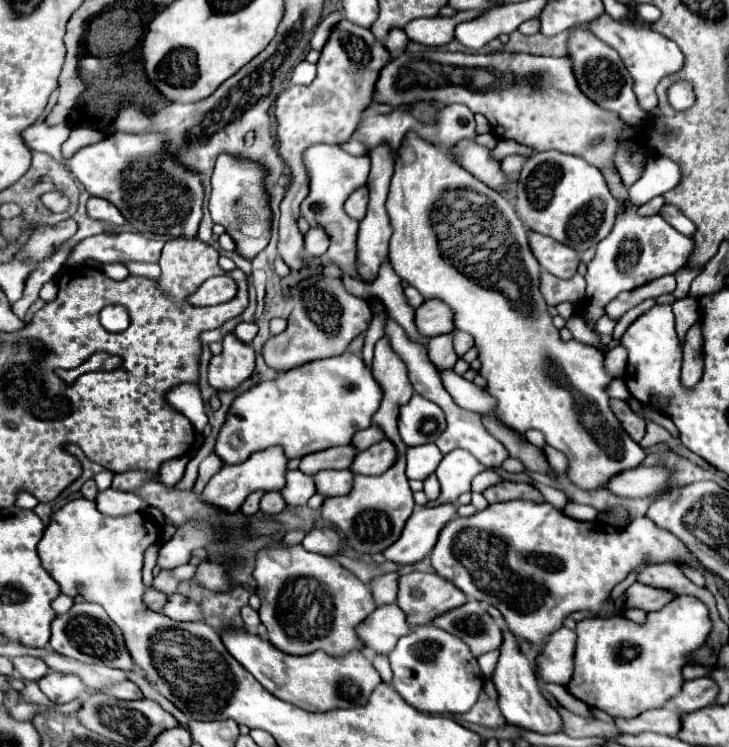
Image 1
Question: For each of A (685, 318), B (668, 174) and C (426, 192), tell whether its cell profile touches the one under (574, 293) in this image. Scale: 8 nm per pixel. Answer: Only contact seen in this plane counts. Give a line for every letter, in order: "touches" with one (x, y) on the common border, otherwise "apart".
A: apart
B: apart
C: touches (539, 290)

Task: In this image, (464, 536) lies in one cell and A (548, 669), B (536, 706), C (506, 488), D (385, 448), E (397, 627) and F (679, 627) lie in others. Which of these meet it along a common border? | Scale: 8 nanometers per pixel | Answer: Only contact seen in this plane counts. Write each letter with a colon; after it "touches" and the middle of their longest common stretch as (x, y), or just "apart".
A: touches (546, 639)
B: touches (511, 631)
C: touches (519, 499)
D: apart
E: apart
F: touches (608, 616)

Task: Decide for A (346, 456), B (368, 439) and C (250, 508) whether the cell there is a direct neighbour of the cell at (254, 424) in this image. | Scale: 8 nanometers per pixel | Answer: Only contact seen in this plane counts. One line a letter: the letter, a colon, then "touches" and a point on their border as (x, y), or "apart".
A: touches (325, 449)
B: touches (359, 430)
C: apart

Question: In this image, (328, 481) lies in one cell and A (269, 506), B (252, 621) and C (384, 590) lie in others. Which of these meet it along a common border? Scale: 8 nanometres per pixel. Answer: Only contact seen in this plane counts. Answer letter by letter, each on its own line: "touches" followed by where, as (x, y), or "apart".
A: apart
B: apart
C: apart

